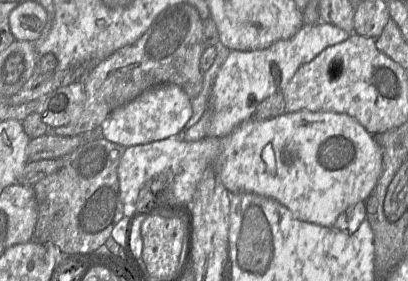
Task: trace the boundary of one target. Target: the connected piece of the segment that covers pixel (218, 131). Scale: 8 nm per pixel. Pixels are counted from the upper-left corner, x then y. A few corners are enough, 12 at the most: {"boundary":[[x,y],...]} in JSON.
{"boundary":[[303,25],[257,51],[230,51],[186,141],[224,137],[298,69],[350,33]]}

